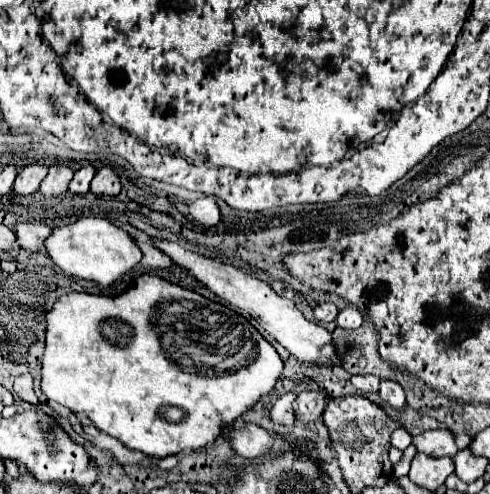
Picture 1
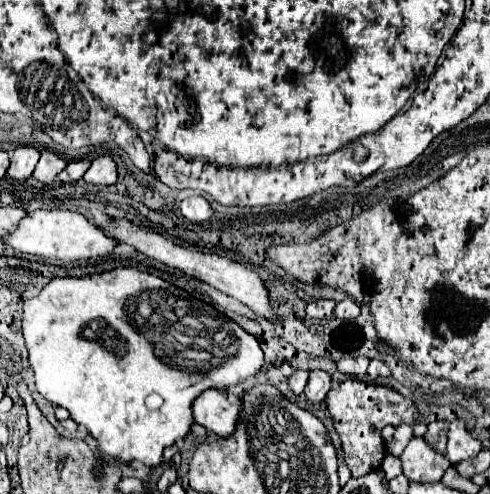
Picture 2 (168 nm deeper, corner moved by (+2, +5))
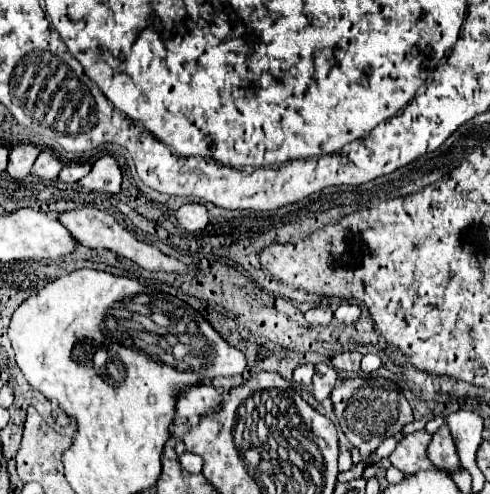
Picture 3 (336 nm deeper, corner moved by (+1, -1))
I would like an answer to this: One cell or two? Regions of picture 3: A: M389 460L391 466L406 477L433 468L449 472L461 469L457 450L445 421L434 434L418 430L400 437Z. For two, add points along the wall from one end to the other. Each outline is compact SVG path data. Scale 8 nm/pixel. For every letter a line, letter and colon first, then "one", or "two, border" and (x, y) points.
A: two, border (431, 434), (426, 452), (433, 467)

